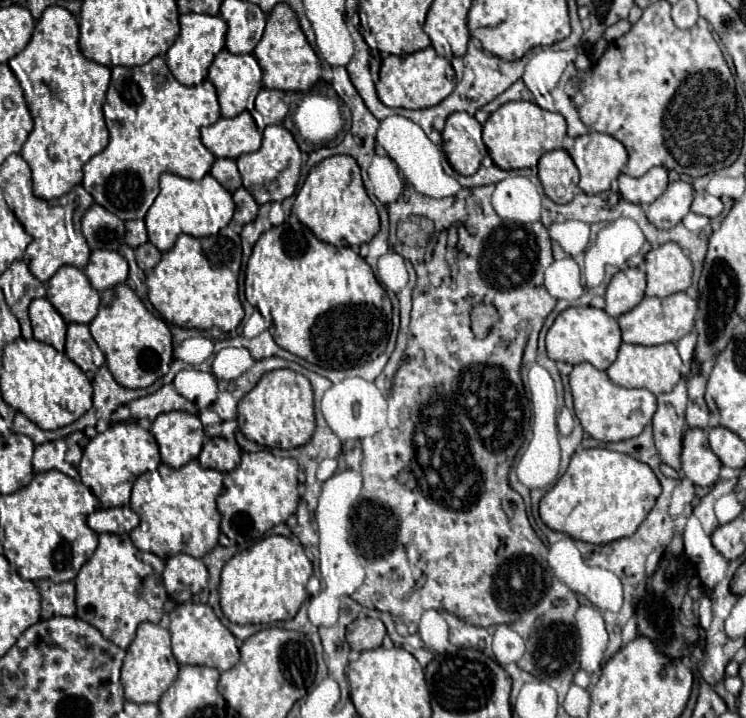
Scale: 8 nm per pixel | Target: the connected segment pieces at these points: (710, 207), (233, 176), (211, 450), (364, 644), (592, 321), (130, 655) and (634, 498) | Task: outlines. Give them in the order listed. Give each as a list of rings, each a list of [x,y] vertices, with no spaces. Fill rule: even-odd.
[[[696,194],[694,202],[692,202],[692,212],[694,214],[702,214],[702,216],[708,216],[708,218],[714,218],[722,212],[722,200],[716,198],[716,196],[710,196],[710,194]]]
[[[218,158],[218,160],[212,164],[210,174],[212,174],[228,192],[234,192],[234,190],[238,190],[238,188],[242,186],[238,168],[236,168],[236,160],[232,160],[232,158]]]
[[[210,438],[200,456],[198,462],[202,468],[212,468],[218,472],[230,472],[238,466],[242,450],[236,444],[230,444],[226,438]]]
[[[358,618],[346,630],[346,640],[350,648],[356,652],[382,646],[384,636],[386,636],[386,628],[378,618]]]
[[[572,306],[566,308],[550,326],[546,334],[546,350],[552,360],[568,362],[568,364],[580,364],[588,362],[596,366],[598,370],[606,370],[618,356],[618,348],[622,344],[620,338],[620,326],[616,318],[608,316],[604,310],[592,308],[592,306]]]
[[[142,622],[138,626],[136,638],[126,650],[126,658],[122,664],[122,686],[126,690],[126,700],[130,702],[158,702],[160,696],[168,690],[170,682],[178,676],[179,664],[170,650],[170,632],[152,622]]]
[[[606,448],[584,449],[572,456],[564,476],[540,500],[540,518],[550,530],[564,532],[574,540],[582,540],[590,544],[608,544],[618,538],[634,534],[634,530],[652,510],[658,496],[660,496],[660,482],[652,472],[652,468],[646,466],[644,462],[638,462],[628,454],[612,452]]]

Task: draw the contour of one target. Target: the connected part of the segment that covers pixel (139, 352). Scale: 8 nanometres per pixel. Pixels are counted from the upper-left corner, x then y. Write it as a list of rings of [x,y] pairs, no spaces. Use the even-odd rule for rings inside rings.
[[[126,284],[102,292],[100,310],[90,322],[90,332],[106,356],[108,370],[120,386],[146,388],[168,372],[172,362],[172,334],[166,322],[150,314],[136,292]]]

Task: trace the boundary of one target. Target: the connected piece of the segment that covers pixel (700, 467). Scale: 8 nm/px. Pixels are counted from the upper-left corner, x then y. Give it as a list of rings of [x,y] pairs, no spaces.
[[[688,428],[682,436],[682,472],[696,486],[712,486],[718,480],[720,460],[708,446],[708,436],[700,428]]]

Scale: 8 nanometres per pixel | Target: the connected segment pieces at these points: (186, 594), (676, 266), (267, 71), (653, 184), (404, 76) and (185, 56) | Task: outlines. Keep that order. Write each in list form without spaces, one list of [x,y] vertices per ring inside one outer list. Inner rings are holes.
[[[176,554],[168,558],[162,580],[168,596],[176,602],[188,602],[208,584],[208,569],[200,558],[190,554]]]
[[[676,242],[654,246],[646,254],[646,296],[686,292],[692,284],[692,262]]]
[[[278,4],[268,16],[268,24],[262,40],[254,48],[254,56],[262,62],[264,86],[276,90],[292,90],[292,92],[308,92],[320,78],[322,66],[316,52],[310,48],[304,32],[300,30],[298,18],[288,4]]]
[[[652,168],[640,178],[632,178],[628,174],[618,176],[620,196],[626,202],[634,202],[640,206],[652,204],[668,186],[668,172],[666,168]]]
[[[432,46],[408,56],[386,56],[380,68],[380,80],[376,84],[378,98],[390,108],[428,108],[440,104],[454,90],[452,64],[438,56]]]
[[[182,14],[180,16],[180,36],[174,46],[166,52],[166,64],[174,78],[186,86],[200,84],[208,78],[208,66],[214,56],[224,48],[226,40],[226,22],[220,16],[210,14]]]

